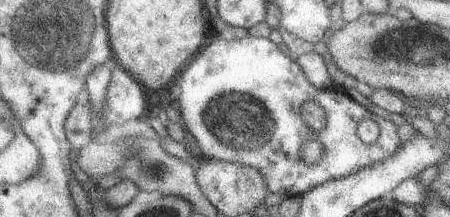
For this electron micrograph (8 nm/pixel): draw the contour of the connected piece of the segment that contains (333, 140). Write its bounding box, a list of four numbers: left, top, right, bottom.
[173,34,401,195]

